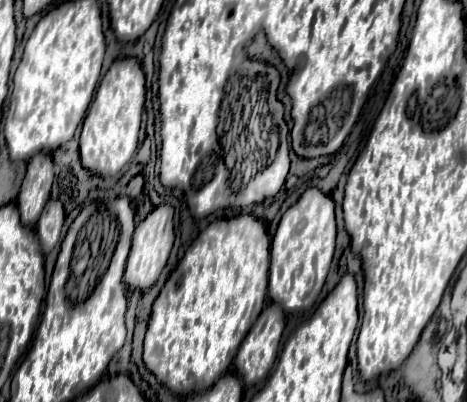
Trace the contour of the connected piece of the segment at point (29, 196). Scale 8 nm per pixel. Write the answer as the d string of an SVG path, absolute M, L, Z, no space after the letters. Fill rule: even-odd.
M36 153L28 161L26 177L22 181L20 193L18 193L18 209L22 223L28 227L34 227L52 189L52 155L50 153Z

